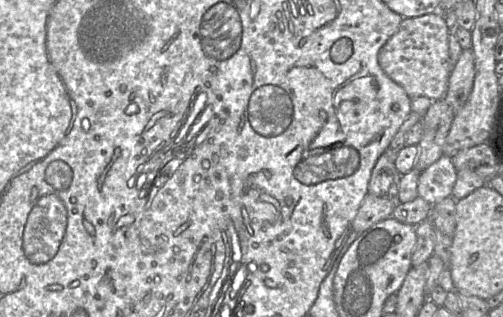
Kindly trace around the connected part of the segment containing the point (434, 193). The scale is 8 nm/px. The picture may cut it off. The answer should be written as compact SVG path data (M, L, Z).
M443 154L420 173L418 195L433 206L451 196L456 179L457 170L452 158Z

